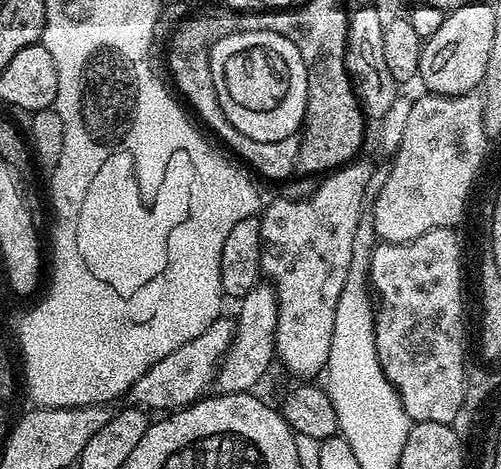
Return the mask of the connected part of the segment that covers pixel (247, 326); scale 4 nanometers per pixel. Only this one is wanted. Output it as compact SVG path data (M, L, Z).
M258 285L246 293L242 299L241 312L234 318L236 332L232 338L232 344L228 352L224 354L224 359L216 369L214 387L221 395L237 395L243 391L251 392L260 383L260 378L268 371L268 366L276 359L276 326L278 325L278 301L276 300L276 290L271 285Z

